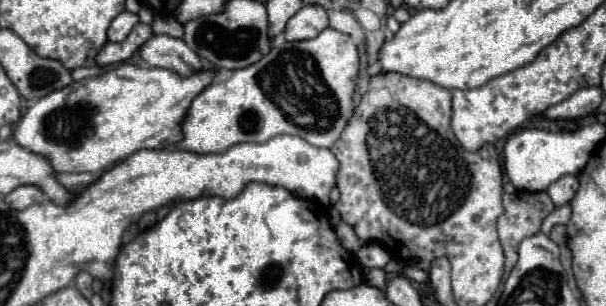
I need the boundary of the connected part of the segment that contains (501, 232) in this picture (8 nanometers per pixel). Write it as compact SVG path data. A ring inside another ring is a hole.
M546 191L504 193L504 215L498 219L498 237L504 247L506 273L512 271L512 265L516 265L520 241L538 233L550 211L554 211L554 205Z

